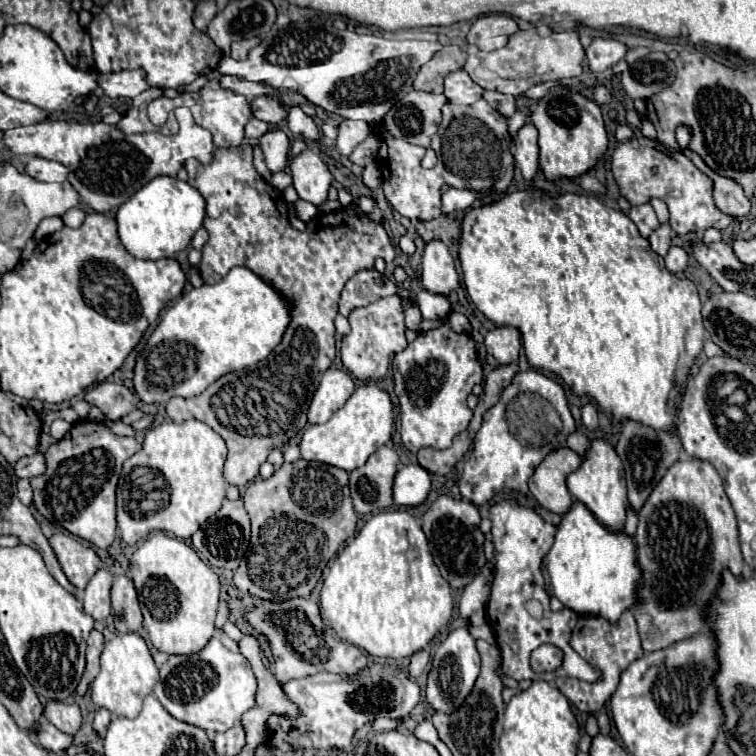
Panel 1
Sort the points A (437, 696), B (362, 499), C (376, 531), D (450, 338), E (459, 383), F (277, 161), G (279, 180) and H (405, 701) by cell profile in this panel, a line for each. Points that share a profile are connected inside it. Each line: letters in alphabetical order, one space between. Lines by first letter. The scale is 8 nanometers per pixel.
A
B
C
D E
F
G
H

